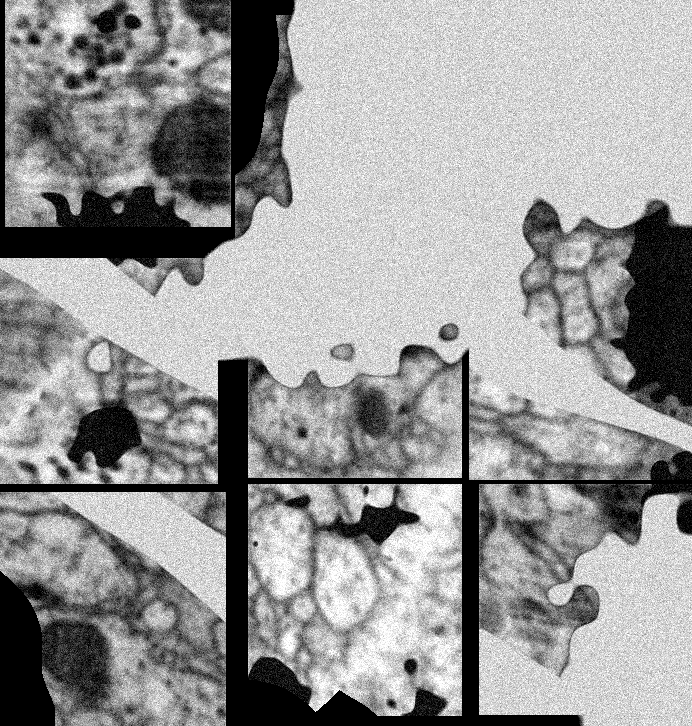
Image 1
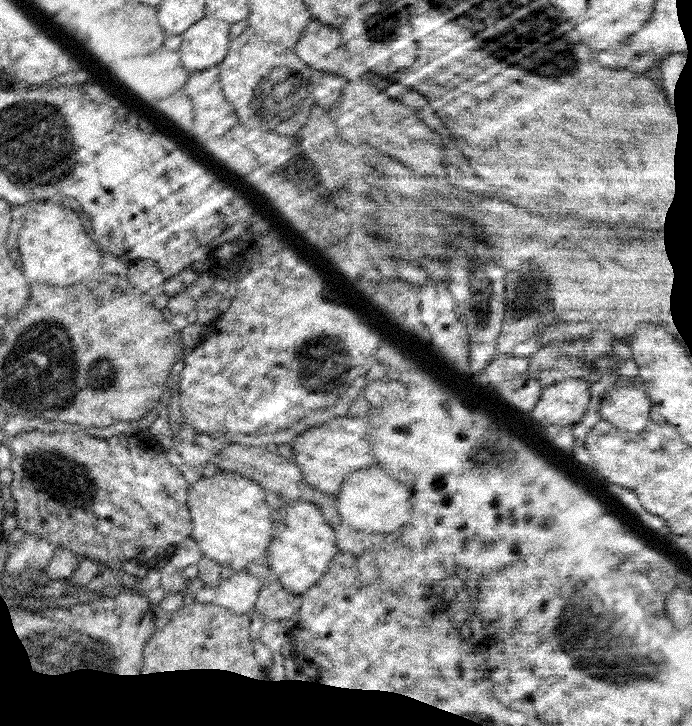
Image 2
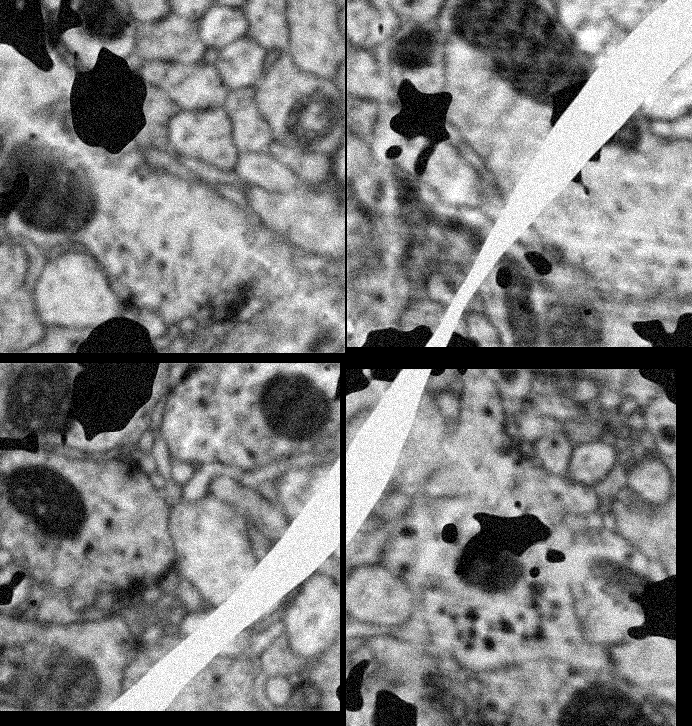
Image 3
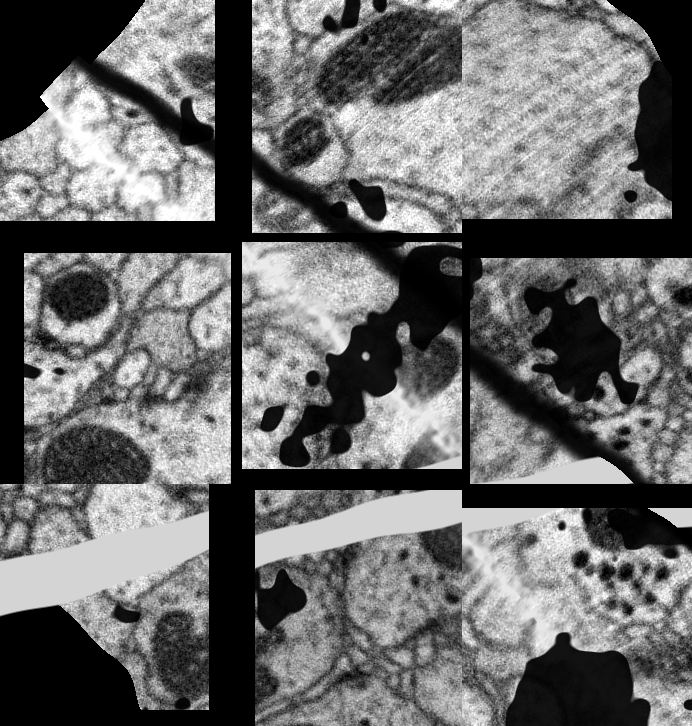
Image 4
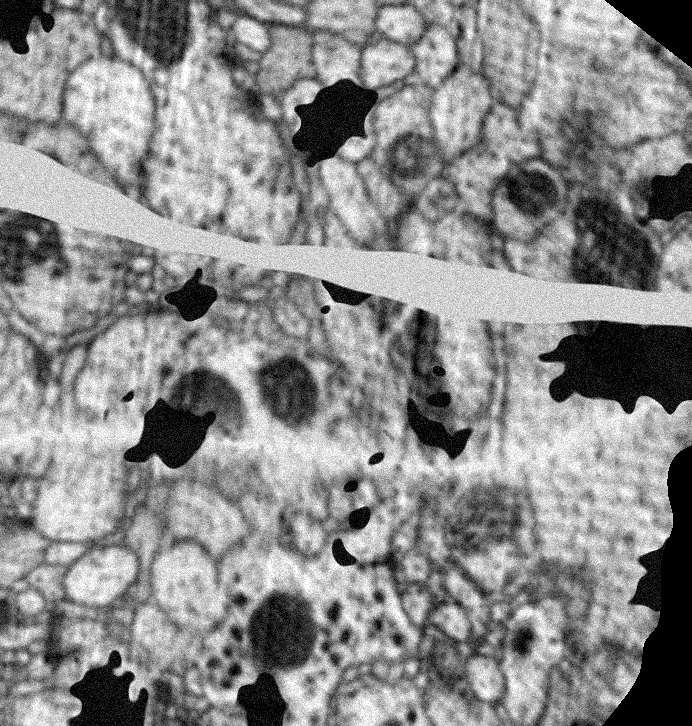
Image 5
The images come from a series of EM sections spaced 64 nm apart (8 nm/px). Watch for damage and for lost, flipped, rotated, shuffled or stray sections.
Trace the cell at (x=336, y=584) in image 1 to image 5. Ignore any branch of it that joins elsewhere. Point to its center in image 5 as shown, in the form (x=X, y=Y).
(x=100, y=576)

